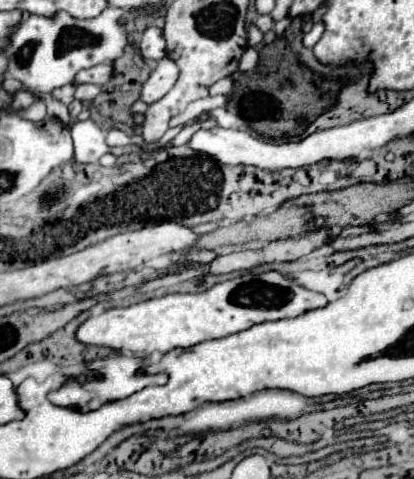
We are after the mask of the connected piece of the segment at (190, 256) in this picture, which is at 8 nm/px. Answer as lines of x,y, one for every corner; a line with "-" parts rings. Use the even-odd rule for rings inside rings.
198,250
198,252
188,252
186,254
186,262
196,262
196,264
208,264
216,258
214,252
210,250

